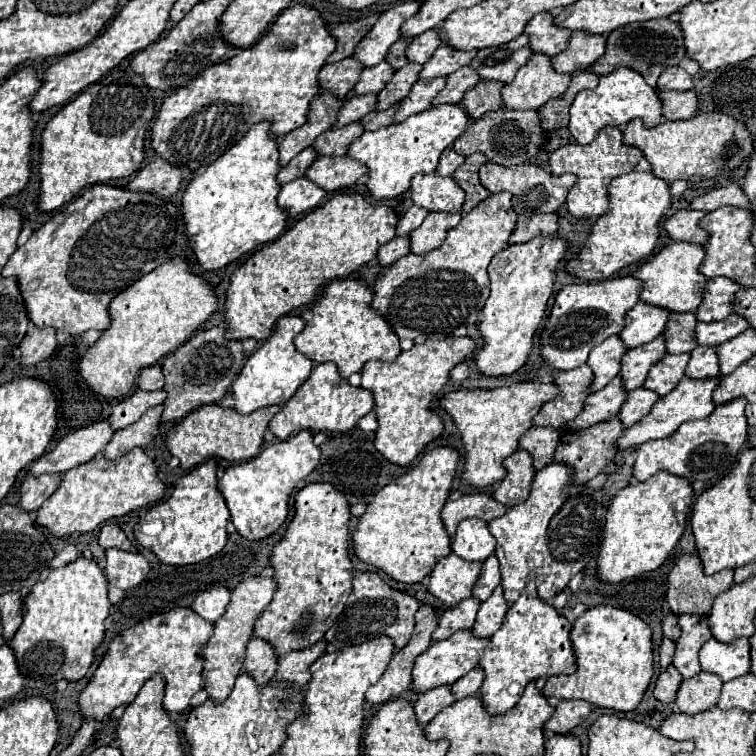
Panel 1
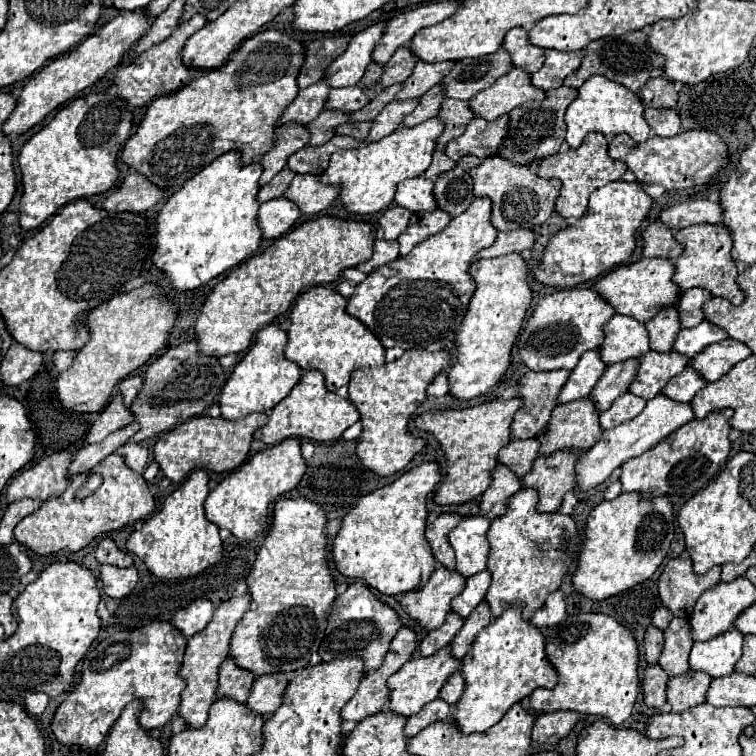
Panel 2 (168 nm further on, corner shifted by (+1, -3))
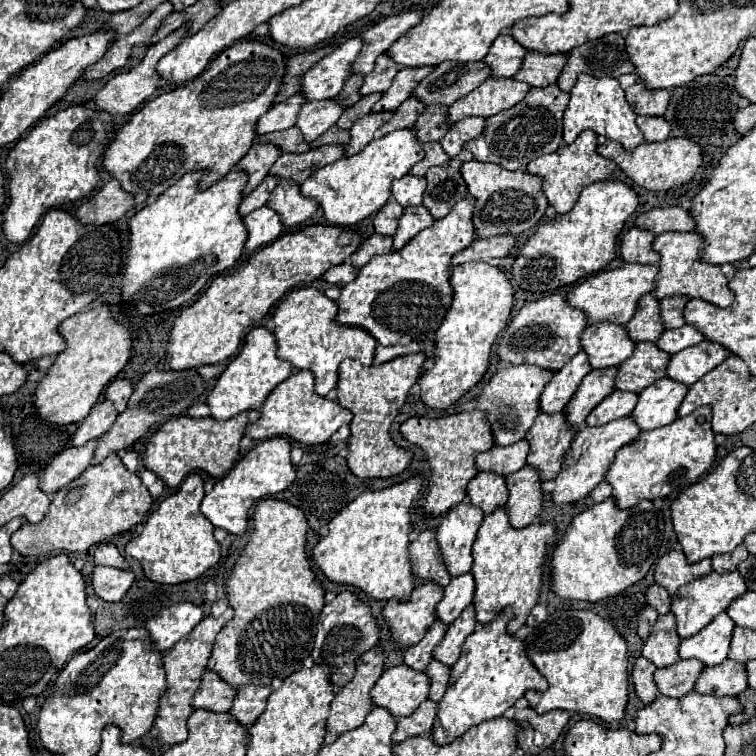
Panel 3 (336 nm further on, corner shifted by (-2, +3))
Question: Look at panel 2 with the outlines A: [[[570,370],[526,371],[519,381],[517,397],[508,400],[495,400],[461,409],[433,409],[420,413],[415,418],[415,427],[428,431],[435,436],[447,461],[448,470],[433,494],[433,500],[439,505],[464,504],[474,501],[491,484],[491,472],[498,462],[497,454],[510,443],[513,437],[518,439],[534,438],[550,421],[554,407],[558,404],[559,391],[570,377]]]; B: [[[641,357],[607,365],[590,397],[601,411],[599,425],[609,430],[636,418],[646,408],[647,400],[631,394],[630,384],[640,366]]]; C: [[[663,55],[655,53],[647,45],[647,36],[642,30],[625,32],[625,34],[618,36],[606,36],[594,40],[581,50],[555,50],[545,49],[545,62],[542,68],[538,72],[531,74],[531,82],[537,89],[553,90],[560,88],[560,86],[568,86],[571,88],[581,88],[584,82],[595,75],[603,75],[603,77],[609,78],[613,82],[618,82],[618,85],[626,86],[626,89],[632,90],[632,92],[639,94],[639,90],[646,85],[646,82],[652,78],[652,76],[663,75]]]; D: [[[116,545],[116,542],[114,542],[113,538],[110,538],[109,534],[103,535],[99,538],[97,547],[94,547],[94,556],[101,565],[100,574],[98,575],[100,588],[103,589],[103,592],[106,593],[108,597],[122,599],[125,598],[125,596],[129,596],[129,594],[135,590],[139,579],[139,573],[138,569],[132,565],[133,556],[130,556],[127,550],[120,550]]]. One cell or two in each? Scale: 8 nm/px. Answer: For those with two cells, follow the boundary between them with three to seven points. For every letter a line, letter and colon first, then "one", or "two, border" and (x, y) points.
A: two, border (517, 397), (521, 399), (522, 404), (510, 421), (510, 435), (512, 437)
B: two, border (629, 391), (622, 393), (607, 409), (601, 412)
C: two, border (585, 48), (585, 56), (581, 63), (563, 80), (563, 84)
D: two, border (101, 565), (103, 563), (119, 566), (131, 565)

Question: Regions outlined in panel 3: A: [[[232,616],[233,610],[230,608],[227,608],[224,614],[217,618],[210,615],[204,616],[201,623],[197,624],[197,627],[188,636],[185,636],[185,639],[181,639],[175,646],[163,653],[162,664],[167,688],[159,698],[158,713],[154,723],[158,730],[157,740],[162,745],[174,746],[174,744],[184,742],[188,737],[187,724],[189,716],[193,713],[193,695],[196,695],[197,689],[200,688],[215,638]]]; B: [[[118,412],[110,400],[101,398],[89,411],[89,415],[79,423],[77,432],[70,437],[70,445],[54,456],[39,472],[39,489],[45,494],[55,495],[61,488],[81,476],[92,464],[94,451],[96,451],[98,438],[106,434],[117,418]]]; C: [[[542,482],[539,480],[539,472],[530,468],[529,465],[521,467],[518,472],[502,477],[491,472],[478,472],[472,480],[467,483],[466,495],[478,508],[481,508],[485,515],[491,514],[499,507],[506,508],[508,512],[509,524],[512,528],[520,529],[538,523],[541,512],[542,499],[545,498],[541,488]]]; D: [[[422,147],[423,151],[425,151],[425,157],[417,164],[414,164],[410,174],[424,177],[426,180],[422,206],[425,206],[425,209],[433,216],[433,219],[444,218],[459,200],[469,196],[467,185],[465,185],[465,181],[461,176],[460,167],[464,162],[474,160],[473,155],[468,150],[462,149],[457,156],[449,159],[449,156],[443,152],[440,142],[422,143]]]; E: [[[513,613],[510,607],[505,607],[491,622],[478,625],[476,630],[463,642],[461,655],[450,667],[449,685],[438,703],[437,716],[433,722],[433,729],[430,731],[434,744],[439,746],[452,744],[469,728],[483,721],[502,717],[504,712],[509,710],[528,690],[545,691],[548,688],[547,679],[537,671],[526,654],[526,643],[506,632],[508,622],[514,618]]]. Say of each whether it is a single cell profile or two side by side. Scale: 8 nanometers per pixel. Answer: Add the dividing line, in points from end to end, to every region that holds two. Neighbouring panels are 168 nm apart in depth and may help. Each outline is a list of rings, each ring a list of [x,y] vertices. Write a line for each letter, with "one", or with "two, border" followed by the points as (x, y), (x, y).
A: one
B: two, border (97, 439), (90, 439), (80, 446), (69, 446)
C: two, border (505, 477), (508, 496), (504, 506)
D: two, border (448, 158), (442, 164), (433, 165), (424, 174), (424, 177)
E: one

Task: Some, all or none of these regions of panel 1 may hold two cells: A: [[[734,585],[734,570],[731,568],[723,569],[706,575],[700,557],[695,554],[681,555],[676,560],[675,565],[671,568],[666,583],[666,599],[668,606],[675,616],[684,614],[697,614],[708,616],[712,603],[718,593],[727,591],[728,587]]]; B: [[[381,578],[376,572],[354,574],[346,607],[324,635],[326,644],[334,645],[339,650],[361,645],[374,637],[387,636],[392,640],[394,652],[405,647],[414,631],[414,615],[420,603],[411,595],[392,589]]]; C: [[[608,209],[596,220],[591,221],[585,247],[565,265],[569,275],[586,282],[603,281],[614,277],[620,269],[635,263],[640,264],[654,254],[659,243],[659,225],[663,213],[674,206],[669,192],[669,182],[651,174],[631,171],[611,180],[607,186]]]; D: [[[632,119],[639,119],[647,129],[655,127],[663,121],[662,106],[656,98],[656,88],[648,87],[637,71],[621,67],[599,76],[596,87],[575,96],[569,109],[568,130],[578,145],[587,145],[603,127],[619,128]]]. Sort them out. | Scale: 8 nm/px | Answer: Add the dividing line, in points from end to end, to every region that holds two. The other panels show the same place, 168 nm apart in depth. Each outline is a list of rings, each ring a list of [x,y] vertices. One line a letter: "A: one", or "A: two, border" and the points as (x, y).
A: one
B: one
C: one
D: one

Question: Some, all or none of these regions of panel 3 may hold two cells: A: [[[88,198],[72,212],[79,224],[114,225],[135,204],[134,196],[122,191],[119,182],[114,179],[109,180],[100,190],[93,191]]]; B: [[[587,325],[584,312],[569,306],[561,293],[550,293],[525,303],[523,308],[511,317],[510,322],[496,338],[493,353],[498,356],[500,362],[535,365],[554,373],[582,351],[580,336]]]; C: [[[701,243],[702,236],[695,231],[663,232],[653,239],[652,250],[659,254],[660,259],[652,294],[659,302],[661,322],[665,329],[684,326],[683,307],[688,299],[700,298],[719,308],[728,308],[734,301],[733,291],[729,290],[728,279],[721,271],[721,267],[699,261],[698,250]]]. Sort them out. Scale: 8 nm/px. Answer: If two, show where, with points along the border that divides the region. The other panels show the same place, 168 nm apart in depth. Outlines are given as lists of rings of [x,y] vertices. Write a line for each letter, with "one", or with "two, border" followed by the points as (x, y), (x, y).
A: one
B: one
C: two, border (688, 298), (686, 296), (670, 295), (657, 300)

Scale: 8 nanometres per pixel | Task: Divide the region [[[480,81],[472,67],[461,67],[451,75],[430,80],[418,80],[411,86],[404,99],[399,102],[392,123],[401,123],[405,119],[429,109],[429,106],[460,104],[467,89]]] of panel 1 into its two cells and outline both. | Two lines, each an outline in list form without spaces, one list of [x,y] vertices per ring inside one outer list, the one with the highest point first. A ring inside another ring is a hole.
[[[461,67],[451,75],[446,76],[444,88],[431,100],[431,106],[442,106],[444,104],[460,104],[461,98],[467,89],[475,86],[480,81],[476,71],[472,67]]]
[[[438,77],[430,80],[418,80],[411,86],[410,91],[404,99],[399,102],[392,123],[401,123],[405,119],[429,109],[431,100],[444,88],[446,77]]]

